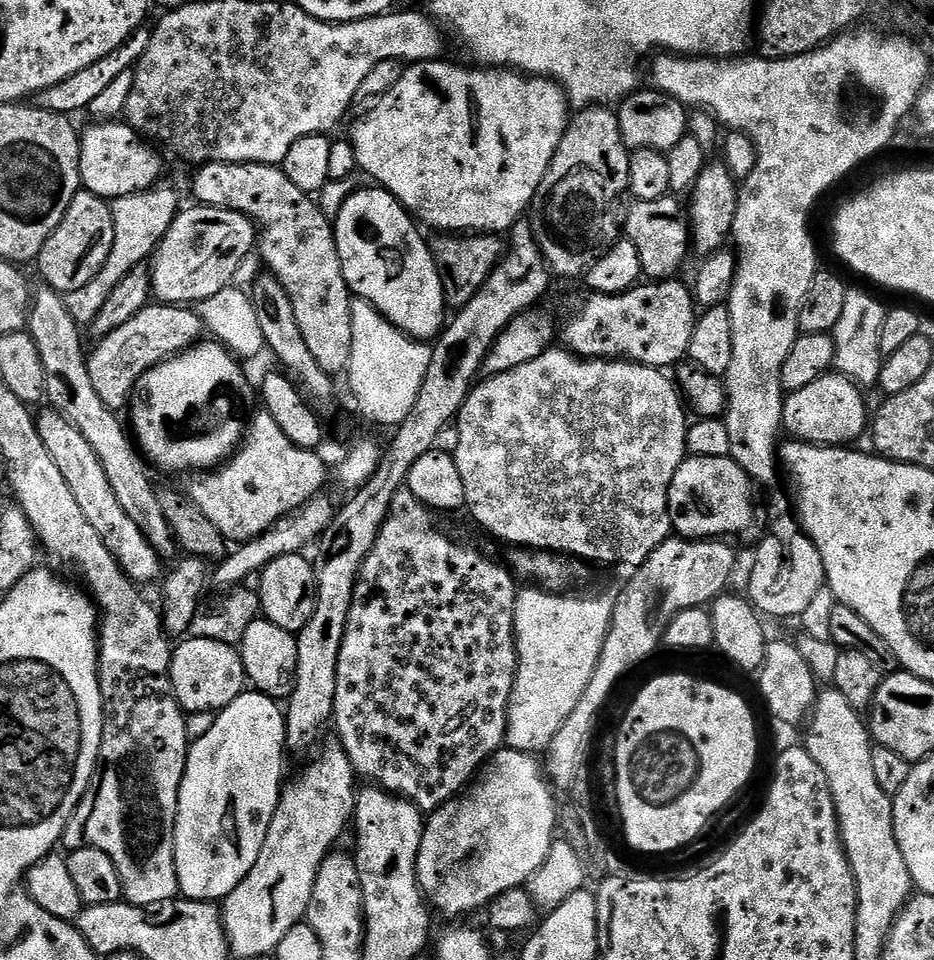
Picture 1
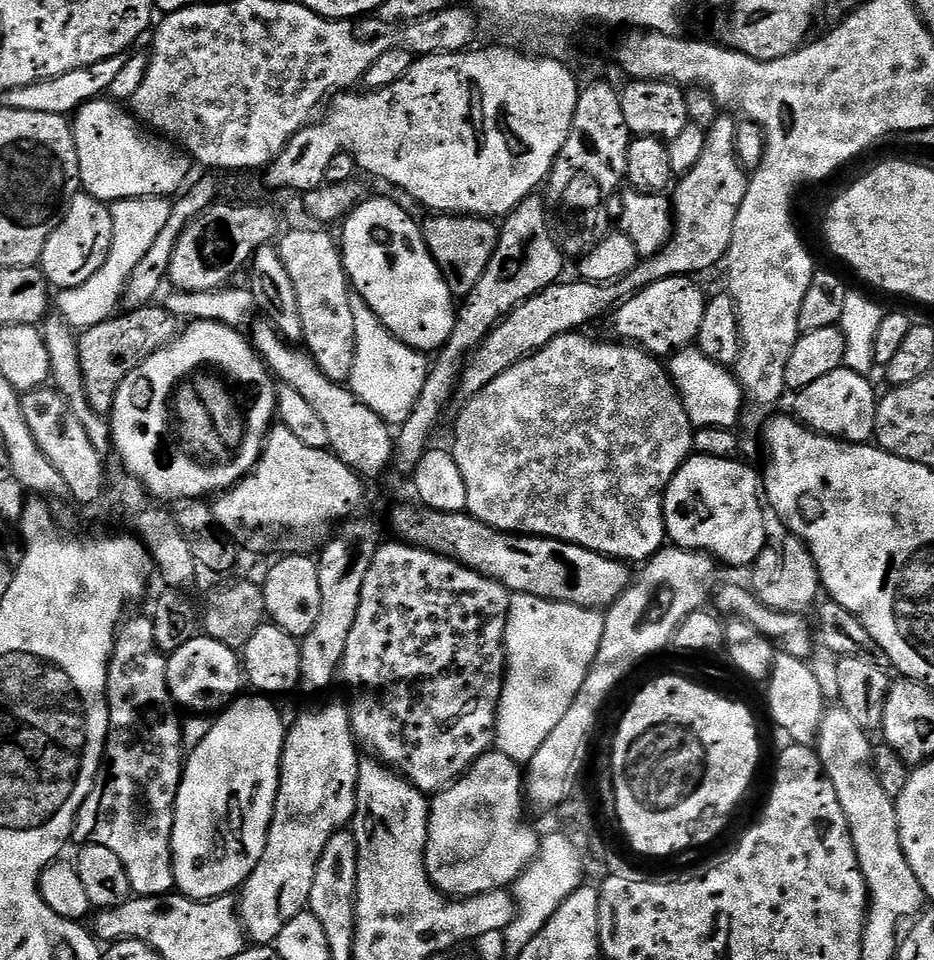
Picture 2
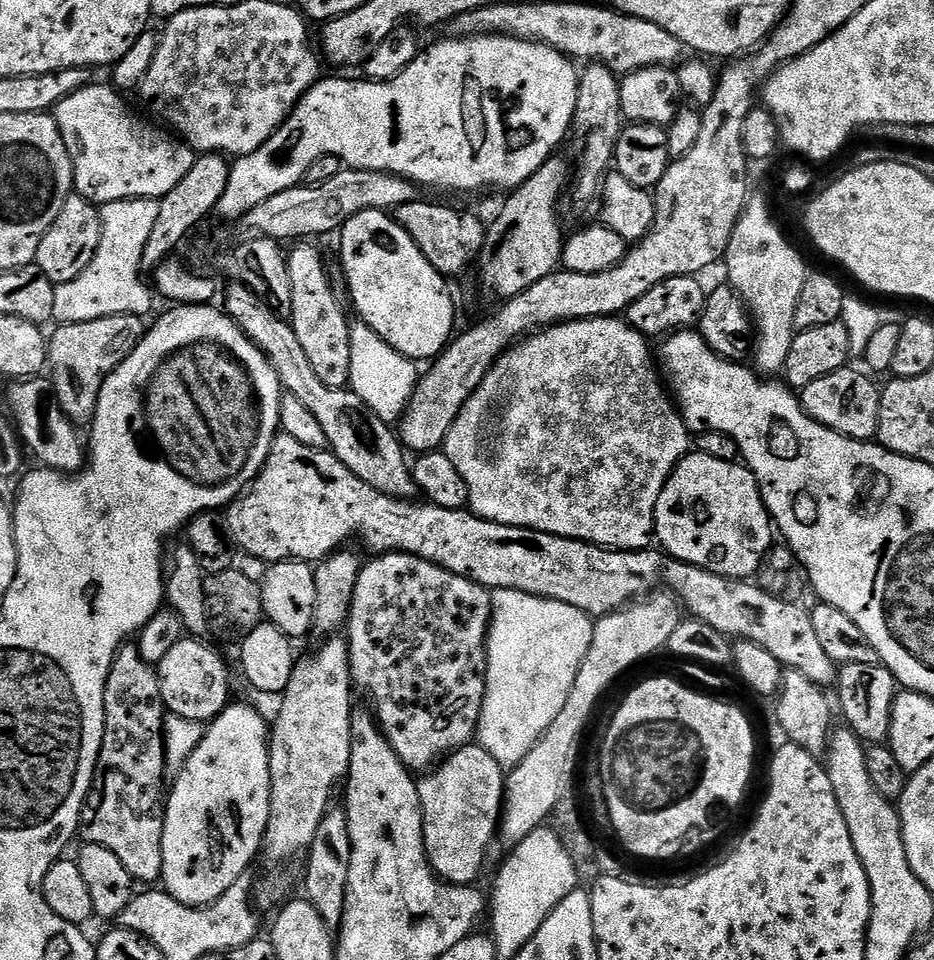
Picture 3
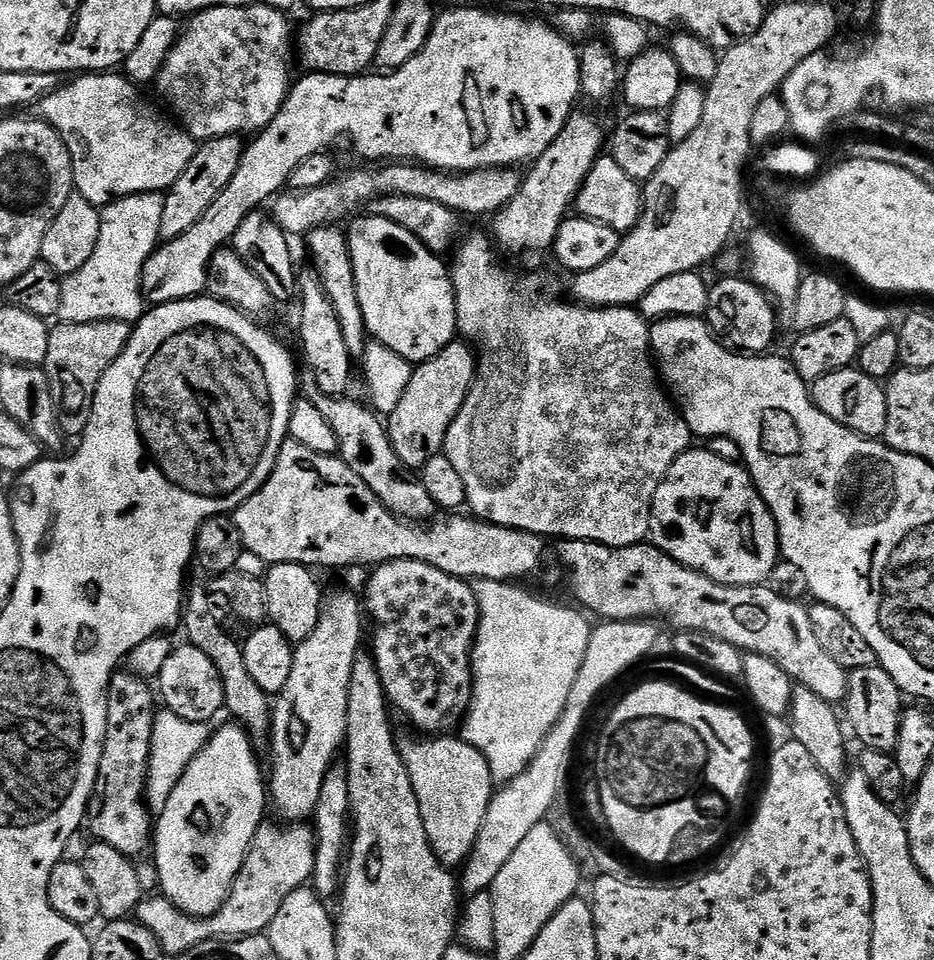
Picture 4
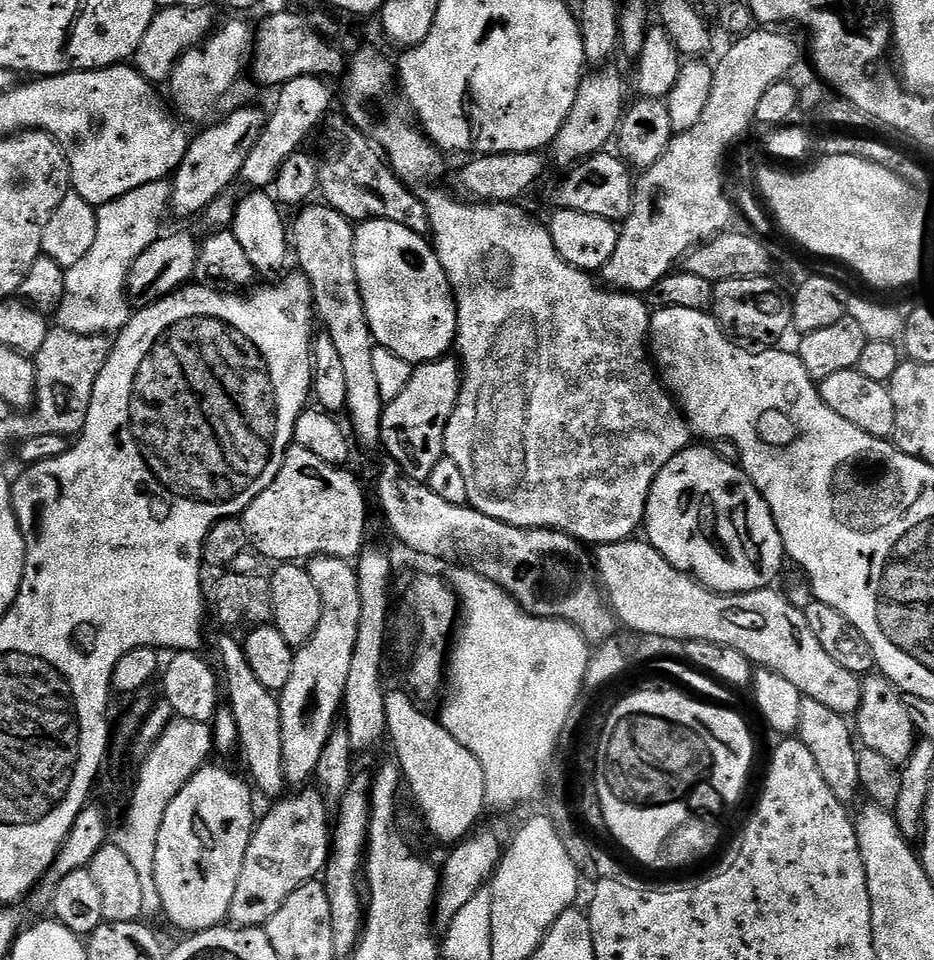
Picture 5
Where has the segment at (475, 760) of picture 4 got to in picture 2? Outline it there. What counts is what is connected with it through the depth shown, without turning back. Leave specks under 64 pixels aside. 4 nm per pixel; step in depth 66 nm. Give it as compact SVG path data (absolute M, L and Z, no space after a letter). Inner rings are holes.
M483 752L460 779L431 797L428 837L424 843L424 865L428 871L428 881L449 898L467 898L479 892L508 888L515 884L521 872L535 858L541 841L535 830L524 824L524 808L526 780L521 765L515 764L501 752Z

